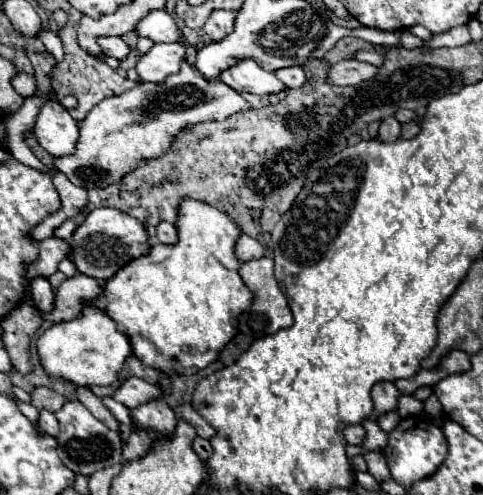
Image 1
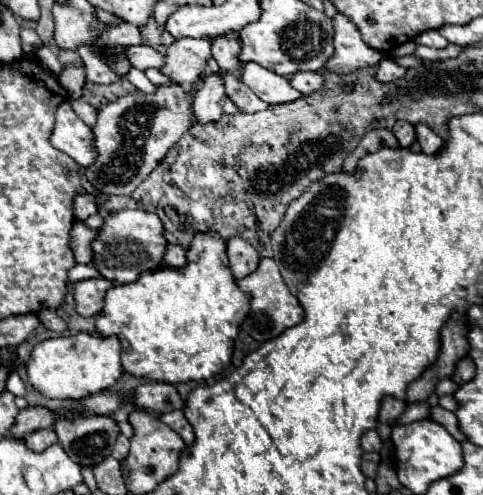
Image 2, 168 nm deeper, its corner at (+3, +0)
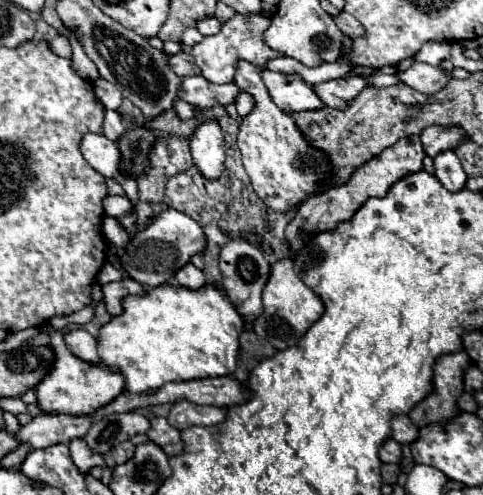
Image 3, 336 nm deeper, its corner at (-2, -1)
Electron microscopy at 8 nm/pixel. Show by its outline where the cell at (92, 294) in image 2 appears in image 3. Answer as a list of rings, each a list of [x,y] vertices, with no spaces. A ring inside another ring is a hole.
[[[128,278],[128,280],[122,280],[122,282],[110,282],[110,284],[104,284],[104,304],[108,308],[108,312],[112,316],[118,316],[124,312],[122,308],[122,300],[130,294],[136,294],[136,296],[144,296],[146,290],[140,282]]]

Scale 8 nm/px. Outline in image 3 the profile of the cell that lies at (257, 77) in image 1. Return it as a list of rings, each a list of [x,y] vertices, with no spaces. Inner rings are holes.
[[[264,70],[262,80],[276,106],[286,114],[324,108],[324,102],[316,96],[314,88],[302,80],[300,74],[282,74]]]

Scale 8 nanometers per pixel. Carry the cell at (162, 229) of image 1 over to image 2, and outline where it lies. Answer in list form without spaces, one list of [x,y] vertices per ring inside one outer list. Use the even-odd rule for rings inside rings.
[[[169,243],[167,251],[165,251],[165,263],[169,267],[183,267],[185,265],[185,249],[181,245]]]

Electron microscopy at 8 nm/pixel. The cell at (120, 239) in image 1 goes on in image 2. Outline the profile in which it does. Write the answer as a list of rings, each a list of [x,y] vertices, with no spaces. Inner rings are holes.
[[[141,209],[117,211],[105,217],[101,229],[97,231],[97,237],[91,243],[95,269],[101,273],[101,277],[115,281],[115,283],[131,283],[143,271],[157,269],[163,261],[165,245],[167,245],[161,231],[163,231],[161,219],[155,213],[147,213]],[[127,243],[129,243],[129,251],[127,251]]]

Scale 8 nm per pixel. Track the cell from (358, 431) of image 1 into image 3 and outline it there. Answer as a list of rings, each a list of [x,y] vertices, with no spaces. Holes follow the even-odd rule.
[[[386,440],[382,450],[380,450],[380,460],[390,462],[390,464],[400,464],[402,462],[402,448],[394,440]]]

